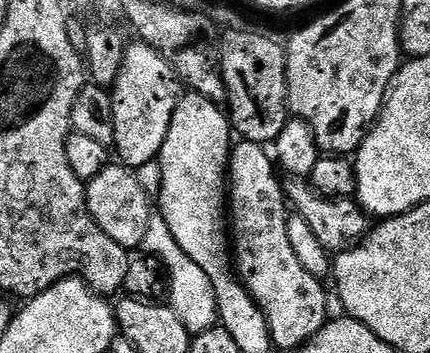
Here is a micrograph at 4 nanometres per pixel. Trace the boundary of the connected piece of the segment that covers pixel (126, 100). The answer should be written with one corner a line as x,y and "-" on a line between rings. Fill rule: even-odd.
141,42
127,43
126,53
120,62
120,74
116,74
116,82
110,92
112,124
116,126
112,148
125,167
136,170
155,163
162,155
164,138
168,138
172,114
183,92
184,85
170,63
156,54
152,46

